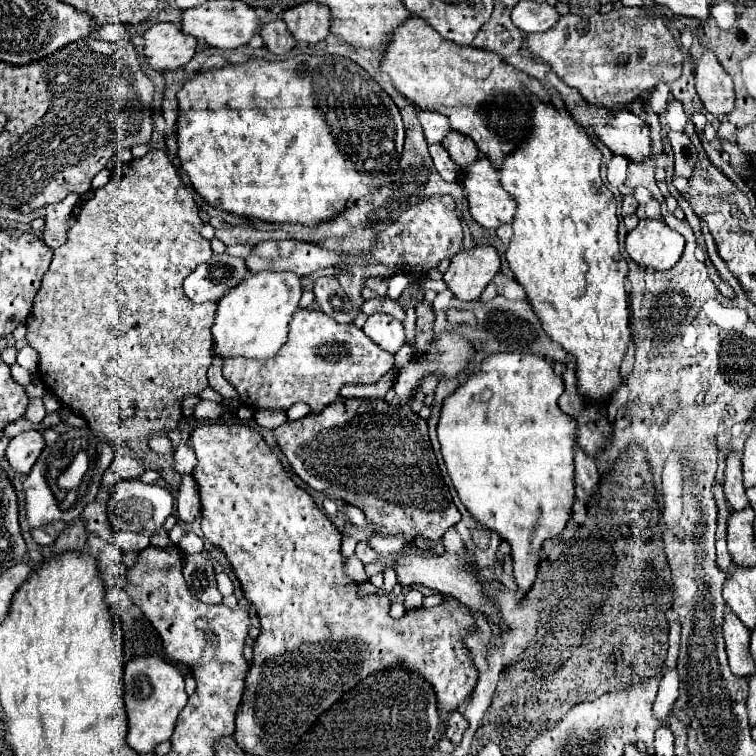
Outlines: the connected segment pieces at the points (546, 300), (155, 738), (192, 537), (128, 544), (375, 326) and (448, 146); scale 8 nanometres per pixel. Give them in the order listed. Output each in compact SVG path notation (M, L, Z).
M532 101L534 105L534 117L530 121L532 125L532 133L530 137L522 143L522 147L518 151L514 151L514 155L508 155L506 161L500 167L500 183L502 187L508 191L508 195L516 201L516 217L512 221L512 229L514 235L510 239L510 245L506 249L506 261L516 277L516 281L524 287L528 301L534 309L534 313L538 315L538 319L542 321L544 331L556 341L560 343L570 355L576 357L576 379L578 379L578 393L592 399L592 401L602 401L606 403L612 393L622 385L622 375L620 375L620 365L626 357L628 351L628 341L630 341L630 329L628 329L628 317L630 317L630 309L628 309L628 293L626 293L626 275L628 275L628 263L626 259L620 255L620 247L618 247L618 215L616 215L616 199L614 195L608 191L608 187L604 185L604 181L600 179L600 159L602 153L592 145L590 137L586 135L586 131L572 119L572 117L562 117L558 113L558 109L542 103L542 101Z
M138 657L124 667L124 695L122 695L126 715L128 715L128 745L136 753L150 753L162 741L168 741L174 733L178 715L188 703L184 691L184 677L180 671L160 657Z
M186 533L182 537L182 541L178 543L178 547L184 551L184 553L198 553L204 549L204 541L196 535L196 533Z
M116 531L114 533L114 545L118 545L122 551L136 551L136 553L140 553L142 549L146 549L150 545L150 539L146 539L144 535L138 535L138 533Z
M370 315L362 331L388 353L396 353L406 343L402 321L388 315Z
M450 131L444 139L442 139L442 147L450 153L450 159L460 165L462 169L468 167L472 161L478 159L480 151L476 147L476 143L470 141L470 137L462 135L462 133L456 133L456 131Z

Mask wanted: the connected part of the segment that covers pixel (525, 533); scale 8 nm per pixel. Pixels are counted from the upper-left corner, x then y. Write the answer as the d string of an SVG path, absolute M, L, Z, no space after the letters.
M496 353L444 399L438 441L454 489L470 515L496 531L512 547L514 581L520 593L530 591L536 579L538 553L546 539L554 539L566 527L574 505L574 447L576 423L558 407L564 385L548 359L532 353Z

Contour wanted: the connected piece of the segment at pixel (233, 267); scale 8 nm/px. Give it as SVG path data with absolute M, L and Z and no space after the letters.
M226 253L212 255L210 261L198 265L190 277L184 279L184 293L194 303L218 301L226 291L236 287L248 275L246 265L238 257Z

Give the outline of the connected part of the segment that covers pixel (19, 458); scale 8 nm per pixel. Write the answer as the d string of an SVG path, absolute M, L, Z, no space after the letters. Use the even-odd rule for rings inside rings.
M36 429L24 431L20 435L16 435L8 449L6 449L6 459L10 461L10 467L18 473L28 473L32 469L32 465L36 463L38 455L44 449L44 435Z

